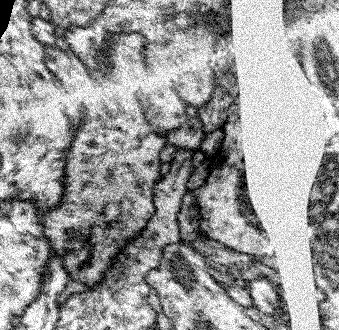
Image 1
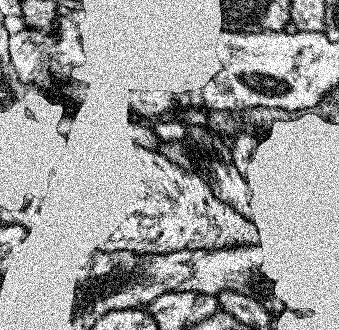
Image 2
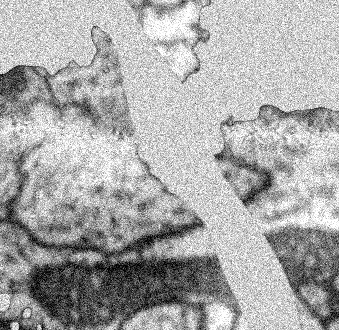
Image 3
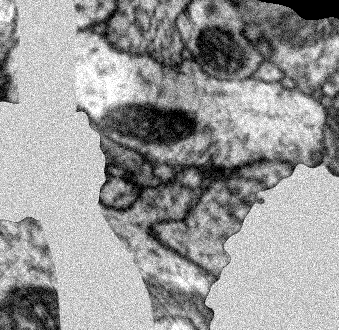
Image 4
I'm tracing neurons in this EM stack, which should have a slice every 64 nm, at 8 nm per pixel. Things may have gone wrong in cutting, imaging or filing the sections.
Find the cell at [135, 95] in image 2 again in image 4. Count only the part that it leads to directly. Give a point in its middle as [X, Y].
[191, 115]

